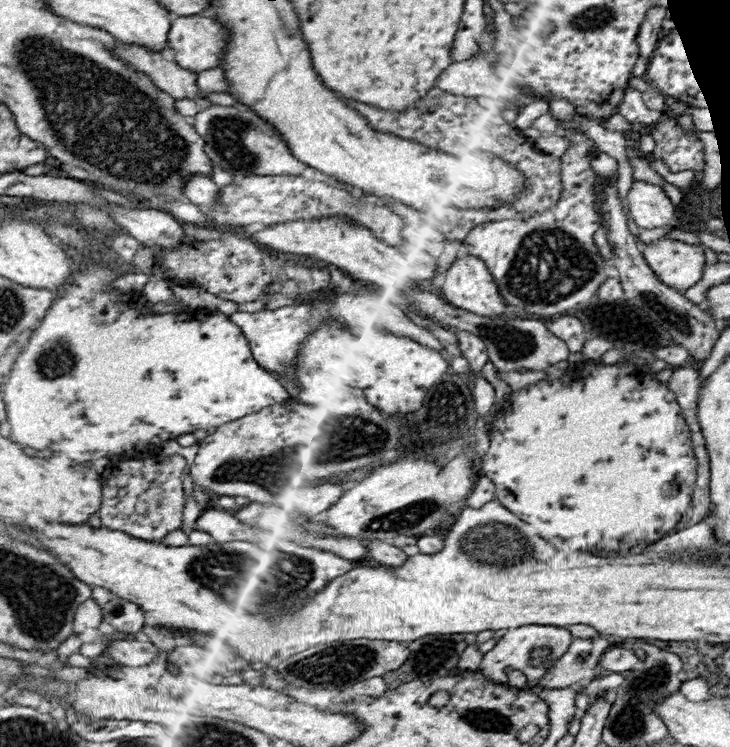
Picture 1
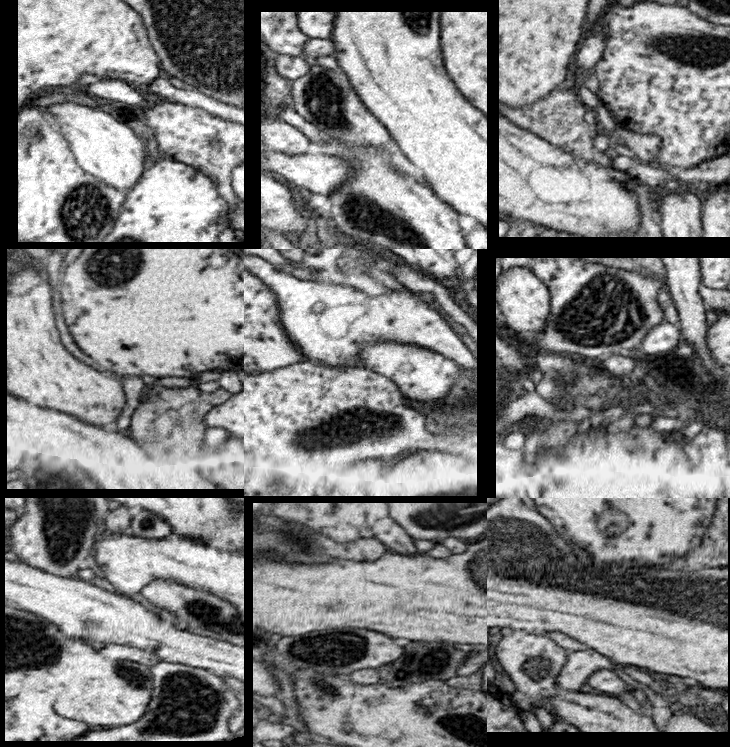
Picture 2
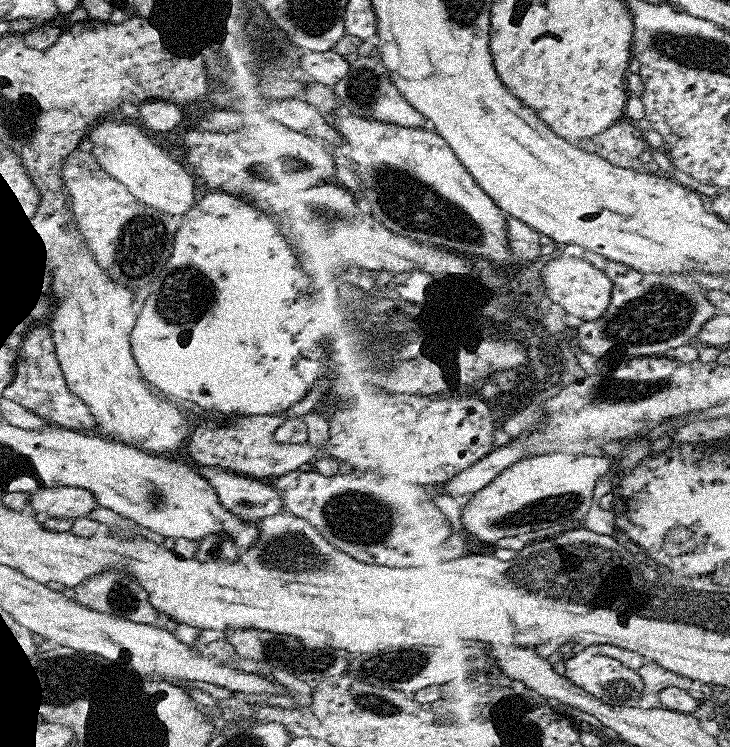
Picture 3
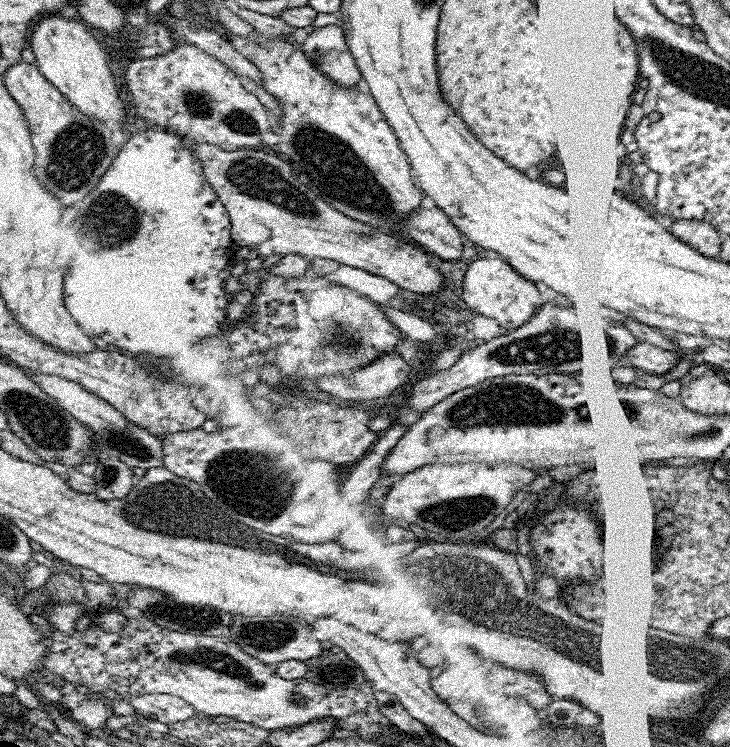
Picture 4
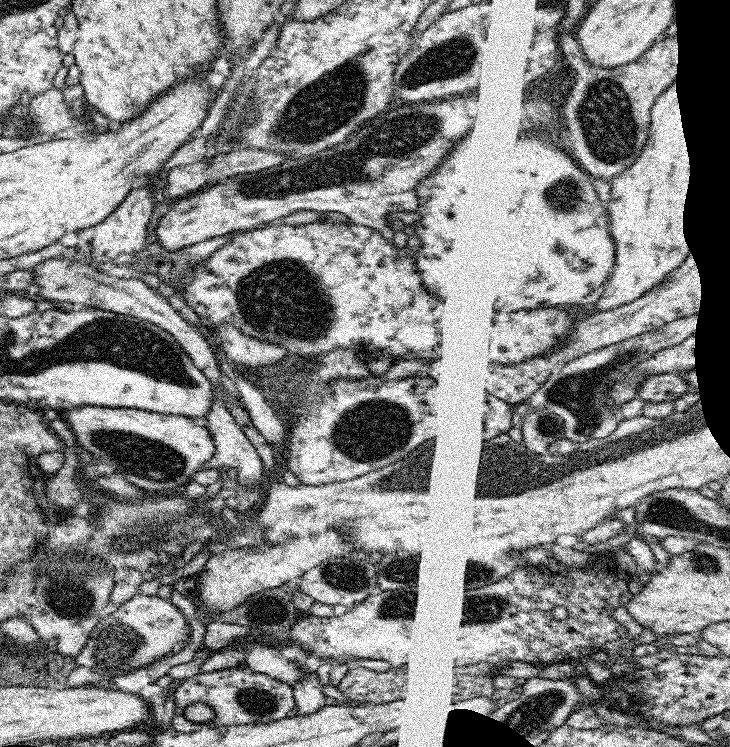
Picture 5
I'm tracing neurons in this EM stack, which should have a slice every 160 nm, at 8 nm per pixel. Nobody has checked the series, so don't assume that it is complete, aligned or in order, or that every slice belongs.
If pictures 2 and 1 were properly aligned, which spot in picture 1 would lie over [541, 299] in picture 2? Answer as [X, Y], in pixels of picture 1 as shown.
[477, 272]

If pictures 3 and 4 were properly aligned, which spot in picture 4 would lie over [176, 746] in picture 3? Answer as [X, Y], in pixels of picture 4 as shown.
[40, 679]

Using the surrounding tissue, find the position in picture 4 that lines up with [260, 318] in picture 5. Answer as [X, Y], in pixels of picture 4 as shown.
[355, 369]

